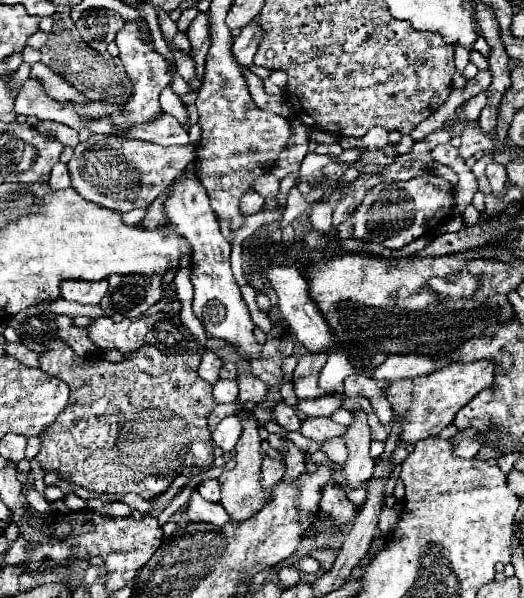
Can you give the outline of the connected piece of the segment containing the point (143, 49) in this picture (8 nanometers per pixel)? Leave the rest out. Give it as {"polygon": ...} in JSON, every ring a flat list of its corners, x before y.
{"polygon":[[126,23,122,27,122,31,116,37,116,45,120,49,122,65,124,65,124,69,126,69,132,85,134,85,134,93,132,93,130,101,124,107,110,105,110,103,100,103,100,101,94,101,94,103,88,103,88,105,76,105,74,103,74,109,78,109,80,113,86,113,86,117,110,115,112,121,116,125,120,125,120,129,126,129,126,125,134,125,134,123,150,123,150,121,154,121,162,113,160,103,158,103,158,95,160,95,160,91,166,85,172,83,170,65,162,59,162,55,156,53,152,43,146,43,142,39,142,33,138,33,138,25,134,25,134,23]]}

